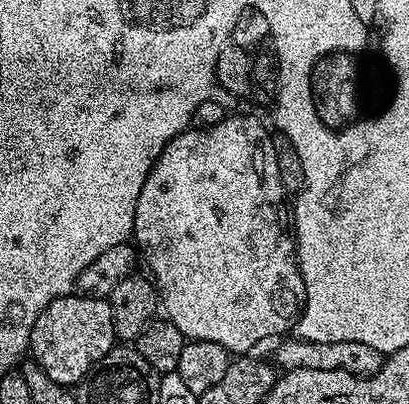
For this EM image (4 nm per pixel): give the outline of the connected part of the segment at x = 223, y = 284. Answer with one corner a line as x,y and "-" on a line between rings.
230,116
227,120
218,120
215,124
208,125
207,128
191,126
164,146
160,158
154,163
144,182
144,190
140,190
132,240
144,264
146,260
150,267
149,275
157,287
160,308
165,319
171,320
187,341
216,342
227,348
231,354
250,354
257,344
262,344
273,336
285,337
289,333
286,331
289,328
291,331
297,325
298,317
302,315
302,305
306,303
306,287
298,269
292,212
288,204
286,208
286,200
288,193
280,182
280,170
276,170
276,150
272,150
272,135
269,131
266,132
265,126
254,116

